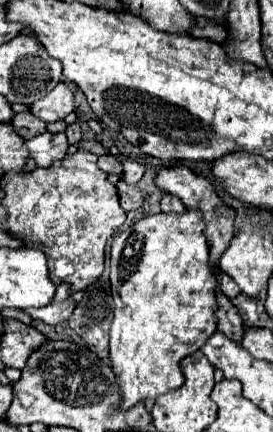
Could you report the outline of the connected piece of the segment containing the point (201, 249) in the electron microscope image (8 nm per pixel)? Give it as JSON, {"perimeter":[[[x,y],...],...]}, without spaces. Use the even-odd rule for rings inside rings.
{"perimeter":[[[185,210],[185,214],[151,214],[131,228],[119,232],[111,244],[111,294],[115,300],[115,318],[111,326],[111,362],[117,384],[123,390],[121,408],[131,408],[139,400],[157,398],[177,390],[185,378],[181,374],[181,358],[197,352],[217,330],[217,276],[209,262],[209,242],[203,234],[205,222],[201,212]]]}

